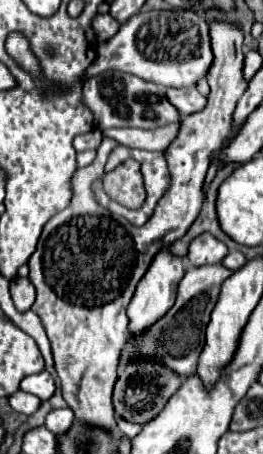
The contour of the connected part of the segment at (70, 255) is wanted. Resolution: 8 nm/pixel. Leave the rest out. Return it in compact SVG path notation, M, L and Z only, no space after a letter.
M213 20L209 22L209 36L213 48L213 68L207 72L211 88L207 106L201 112L183 118L179 136L167 148L169 172L173 172L173 176L169 190L157 202L153 216L137 228L97 202L91 186L95 180L103 180L105 160L117 146L115 140L103 138L93 164L79 168L73 174L73 200L45 224L37 250L29 258L29 280L37 290L37 300L31 310L37 312L49 336L63 398L79 420L111 432L117 426L111 394L117 380L119 354L127 340L127 306L155 252L181 238L199 214L205 196L203 186L209 156L221 148L229 136L237 100L247 88L241 70L243 28L233 22Z

